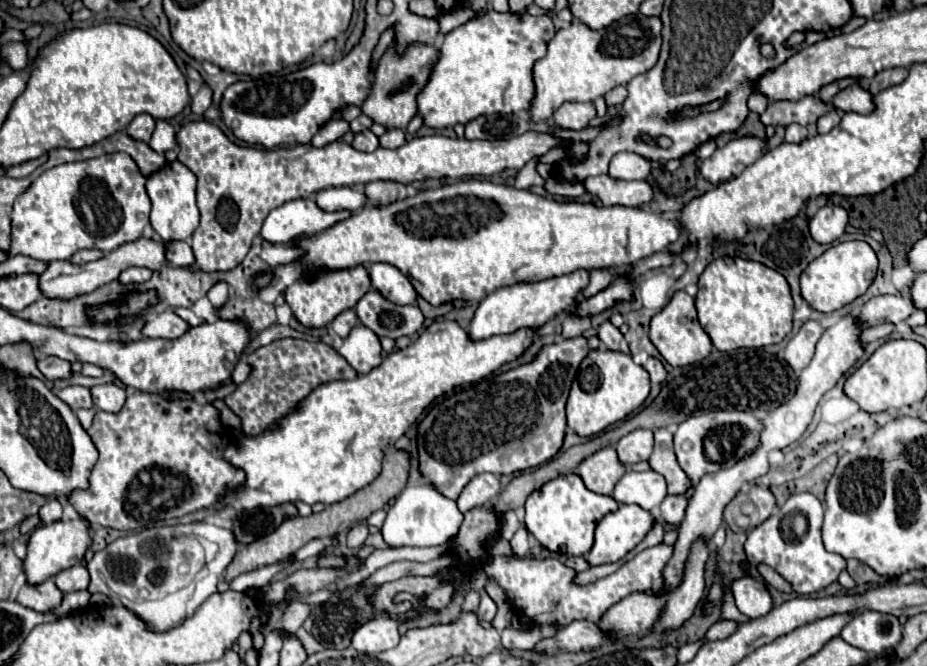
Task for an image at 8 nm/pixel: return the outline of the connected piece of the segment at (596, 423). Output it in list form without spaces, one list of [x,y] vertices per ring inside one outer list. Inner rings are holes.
[[[590,349],[582,359],[578,377],[570,389],[566,403],[568,427],[580,437],[590,437],[604,431],[608,425],[626,419],[634,409],[638,409],[650,393],[648,371],[632,361],[630,355],[620,351],[600,351]]]

